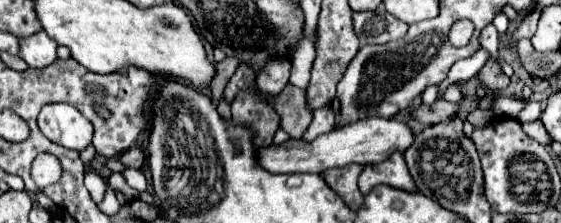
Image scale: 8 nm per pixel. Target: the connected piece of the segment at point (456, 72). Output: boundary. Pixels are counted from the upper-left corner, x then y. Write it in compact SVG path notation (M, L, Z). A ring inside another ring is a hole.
M480 49L478 55L474 55L474 57L470 57L470 59L458 61L458 63L450 69L450 75L439 84L437 99L442 99L442 95L448 85L458 83L458 81L468 81L468 79L472 79L472 77L484 67L484 63L488 61L488 57L490 57L490 55L488 55L484 49Z

